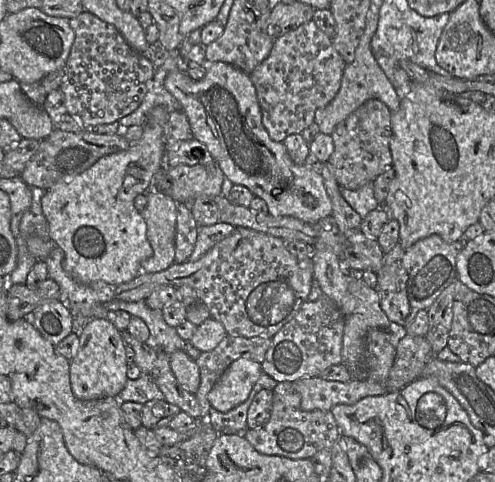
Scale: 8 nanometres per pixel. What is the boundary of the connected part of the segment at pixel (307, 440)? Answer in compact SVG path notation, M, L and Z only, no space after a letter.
M279 382L273 390L270 419L261 427L244 432L248 442L261 454L289 459L311 459L317 452L330 449L340 437L339 427L331 411L304 411L294 382Z

